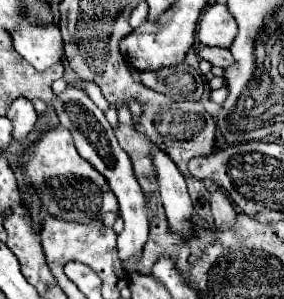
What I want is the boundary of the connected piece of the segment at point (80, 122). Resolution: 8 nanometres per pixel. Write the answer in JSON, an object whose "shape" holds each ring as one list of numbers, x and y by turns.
{"shape":[[67,87,63,93,55,95,55,99,51,101,51,107,55,109,61,125,71,131,79,155,85,161,89,161,99,173,105,175,111,191,115,193,115,197,119,201,119,215,125,221,125,229,119,233,117,249,119,249,119,259,123,261,123,265,127,265,131,257,141,257,145,241,147,241,147,233,149,233,147,197,145,197,141,185,137,183,137,179,133,175,131,159,121,149,121,145,117,143,117,137,113,133,113,127,109,125,109,121,105,119,105,113,89,99,89,95,83,89]]}

